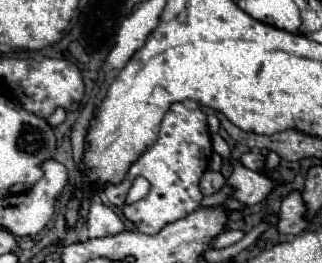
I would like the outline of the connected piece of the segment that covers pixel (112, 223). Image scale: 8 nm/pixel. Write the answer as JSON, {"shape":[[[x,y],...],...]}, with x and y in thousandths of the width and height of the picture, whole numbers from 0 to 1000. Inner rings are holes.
{"shape":[[[311,753],[286,760],[280,806],[273,806],[273,882],[280,905],[317,905],[342,890],[366,890],[385,875],[385,844],[311,768]]]}

